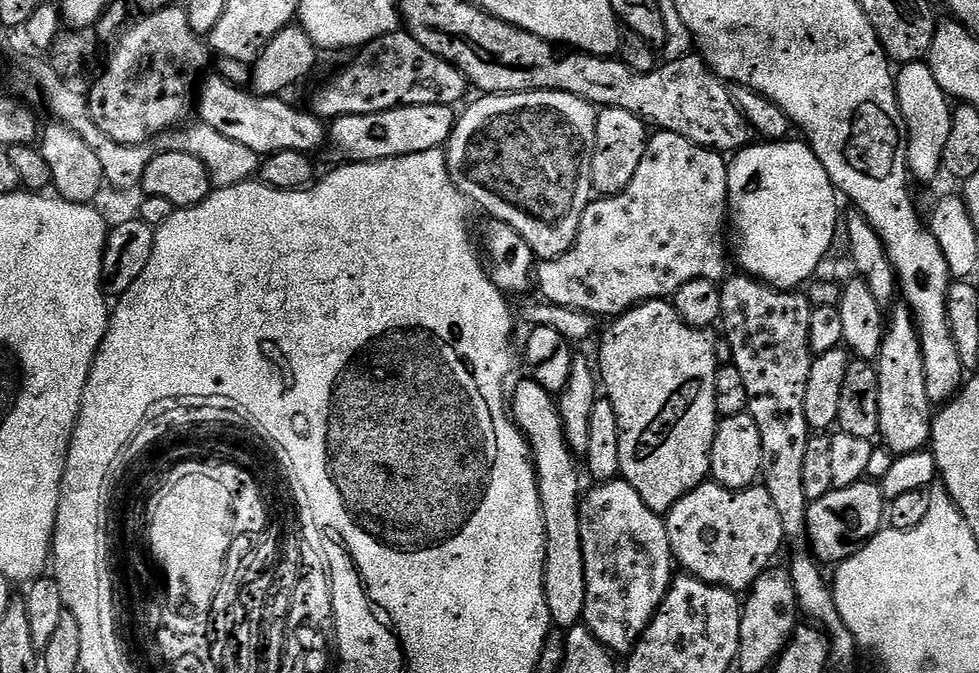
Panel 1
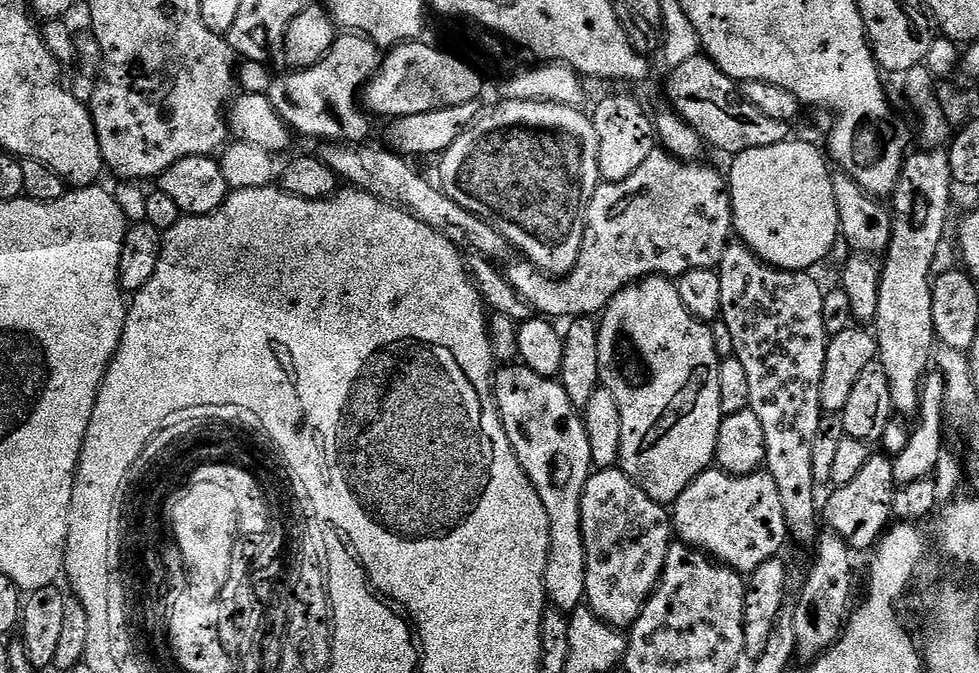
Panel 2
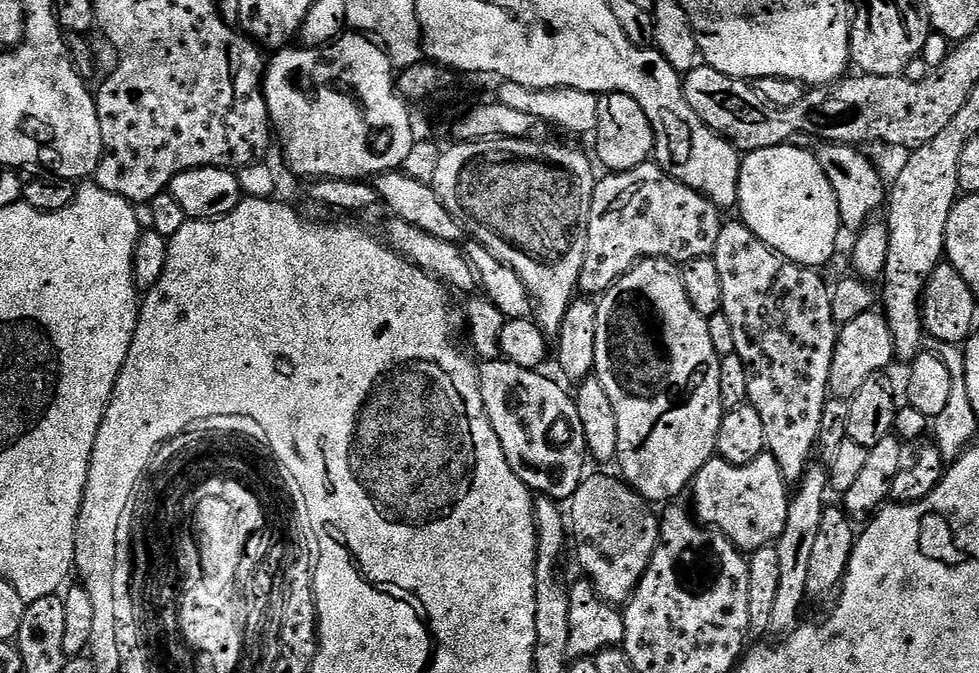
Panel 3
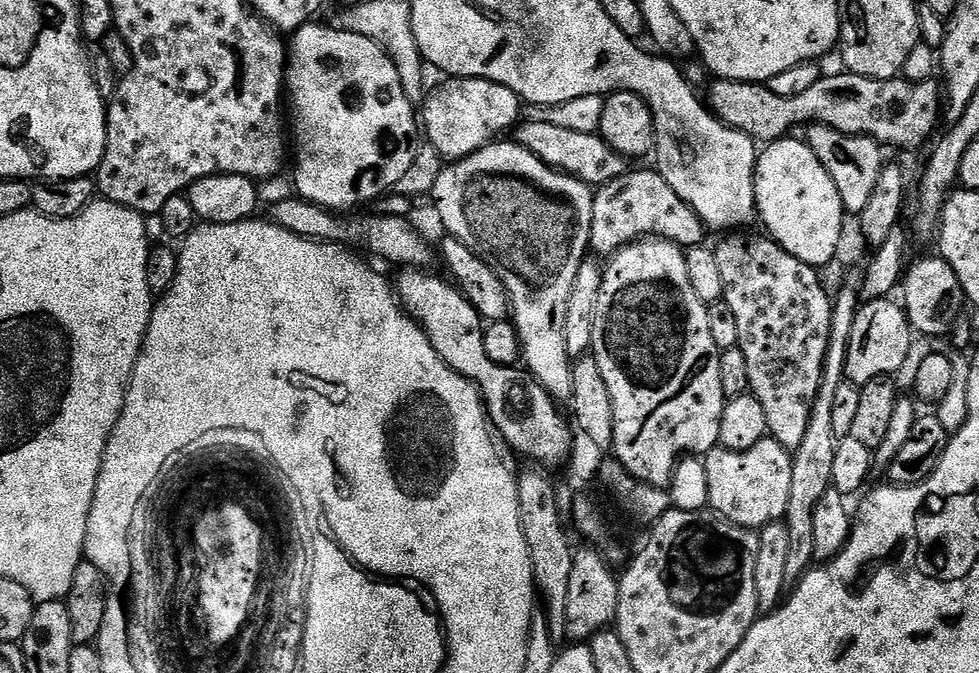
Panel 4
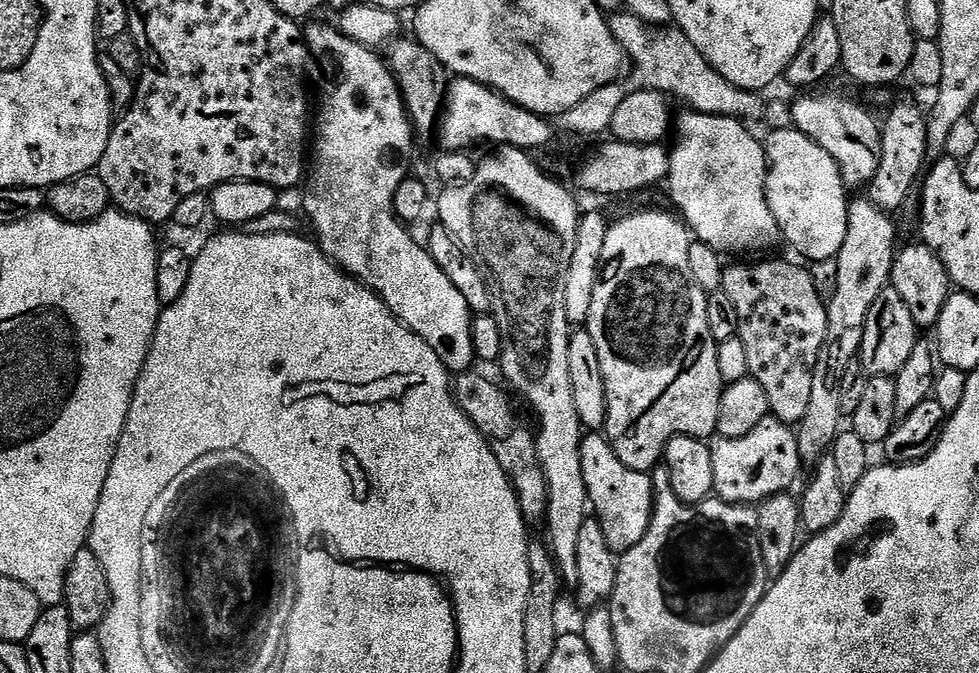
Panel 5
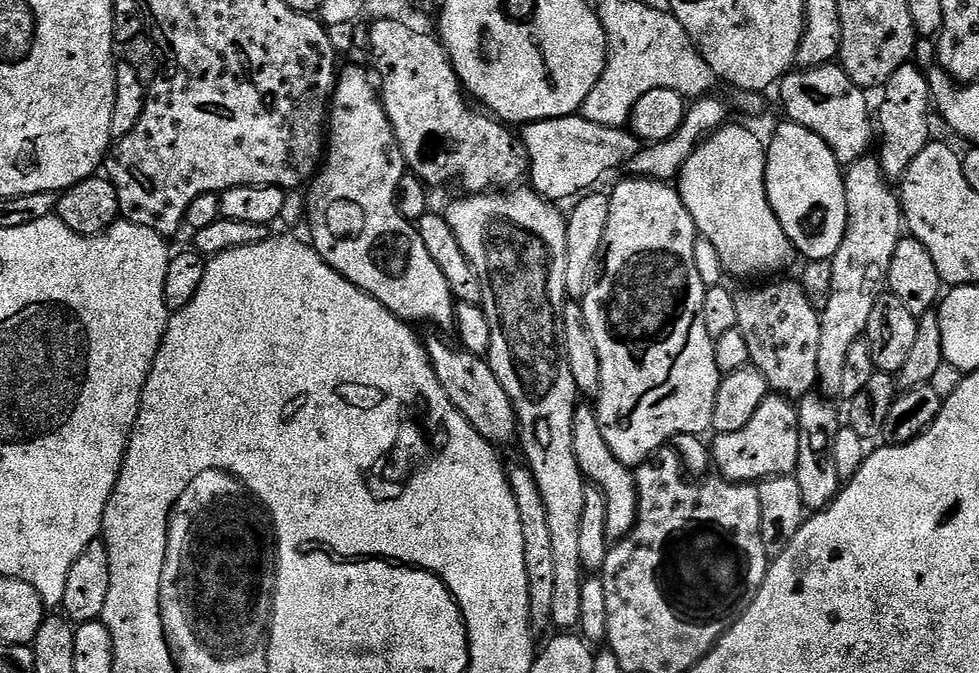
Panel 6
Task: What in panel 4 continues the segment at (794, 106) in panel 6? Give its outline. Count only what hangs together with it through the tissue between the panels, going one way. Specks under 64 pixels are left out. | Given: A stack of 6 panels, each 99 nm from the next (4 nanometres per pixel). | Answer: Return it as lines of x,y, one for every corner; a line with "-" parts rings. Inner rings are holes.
809,124
806,128
806,142
818,154
818,162
826,166
826,174
838,186
838,198
842,198
845,213
859,214
866,210
886,163
885,149
869,136
851,136
848,132
834,130
829,124

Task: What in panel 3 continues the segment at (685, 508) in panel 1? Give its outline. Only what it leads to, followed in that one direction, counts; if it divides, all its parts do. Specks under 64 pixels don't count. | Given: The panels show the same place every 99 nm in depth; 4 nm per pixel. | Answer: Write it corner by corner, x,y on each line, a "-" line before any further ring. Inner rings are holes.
767,450
749,464
732,464
719,458
708,460
690,485
691,496
696,503
695,519
718,529
745,553
775,545
782,530
786,530
790,488
778,462

